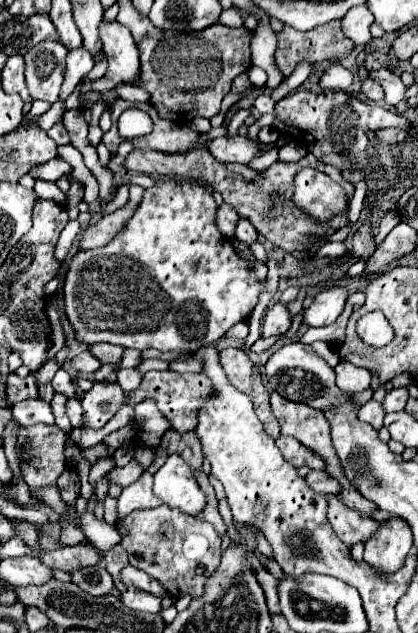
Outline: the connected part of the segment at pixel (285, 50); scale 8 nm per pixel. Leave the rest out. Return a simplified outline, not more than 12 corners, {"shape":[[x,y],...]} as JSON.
{"shape":[[341,21],[305,33],[283,27],[275,63],[285,77],[307,59],[341,61],[355,47]]}

